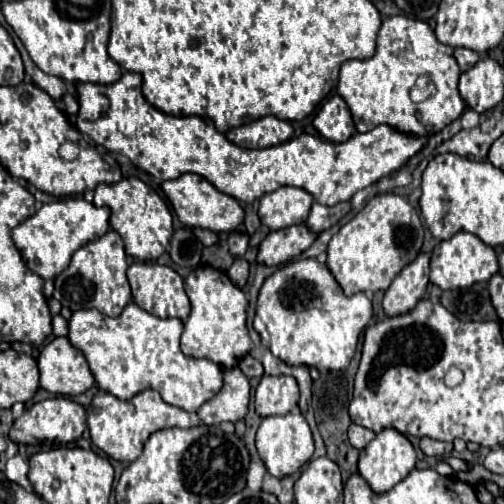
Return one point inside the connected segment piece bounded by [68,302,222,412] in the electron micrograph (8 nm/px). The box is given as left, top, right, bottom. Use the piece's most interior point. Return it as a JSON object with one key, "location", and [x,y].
{"location":[137,350]}

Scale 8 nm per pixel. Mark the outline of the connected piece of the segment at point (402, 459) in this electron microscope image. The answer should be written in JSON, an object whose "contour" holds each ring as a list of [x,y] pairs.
{"contour":[[[384,428],[360,452],[358,472],[374,492],[386,492],[408,476],[416,464],[412,442],[396,428]]]}

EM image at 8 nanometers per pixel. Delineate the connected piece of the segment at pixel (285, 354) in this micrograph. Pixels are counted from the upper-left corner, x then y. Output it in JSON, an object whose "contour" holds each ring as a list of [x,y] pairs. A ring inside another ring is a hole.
{"contour":[[[316,258],[282,264],[270,274],[258,294],[253,327],[274,356],[290,366],[314,366],[318,370],[348,368],[362,330],[372,320],[372,302],[364,292],[346,296],[328,270]]]}

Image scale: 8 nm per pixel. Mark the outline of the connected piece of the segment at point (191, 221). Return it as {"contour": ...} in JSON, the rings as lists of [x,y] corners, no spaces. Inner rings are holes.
{"contour":[[[182,174],[176,180],[168,180],[162,184],[162,190],[170,200],[180,222],[190,228],[206,228],[212,232],[232,232],[244,222],[244,210],[238,204],[238,200],[218,192],[206,178],[198,174]]]}

